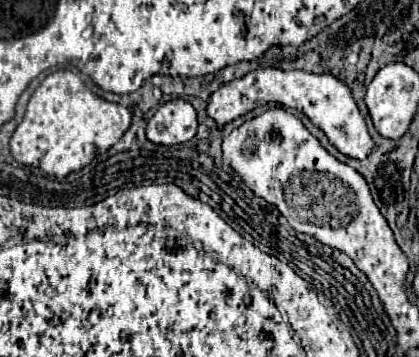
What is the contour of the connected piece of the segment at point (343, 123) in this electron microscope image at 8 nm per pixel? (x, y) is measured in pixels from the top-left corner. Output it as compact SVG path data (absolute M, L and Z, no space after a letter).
M275 67L249 71L241 79L223 83L217 91L211 93L207 101L207 115L215 119L217 125L225 125L237 119L239 115L245 115L257 109L259 105L267 105L267 103L279 103L283 107L299 109L301 113L305 113L319 129L325 131L329 141L347 157L365 159L373 149L373 139L367 131L367 123L361 117L349 87L329 73L315 75L309 71L297 71L297 69L283 71Z

